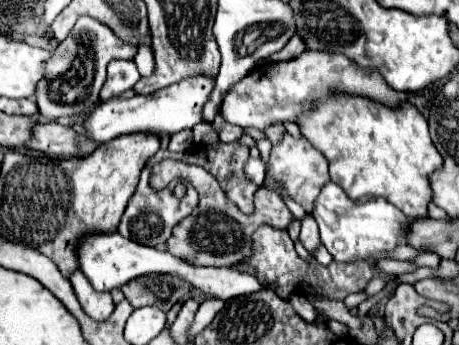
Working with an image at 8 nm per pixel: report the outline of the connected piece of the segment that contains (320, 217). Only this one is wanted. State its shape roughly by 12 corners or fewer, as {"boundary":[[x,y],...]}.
{"boundary":[[329,182],[313,209],[335,262],[375,262],[411,222],[385,198],[351,200]]}

